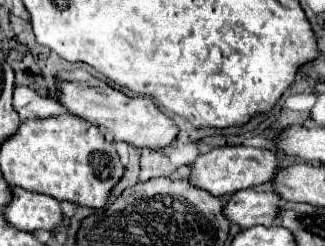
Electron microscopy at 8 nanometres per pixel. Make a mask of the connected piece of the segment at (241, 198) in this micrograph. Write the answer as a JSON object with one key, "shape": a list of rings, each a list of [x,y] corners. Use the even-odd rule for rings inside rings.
{"shape":[[[264,186],[260,190],[240,190],[230,196],[230,202],[224,208],[226,218],[238,224],[242,230],[252,226],[272,226],[278,212],[280,196],[272,186]]]}

